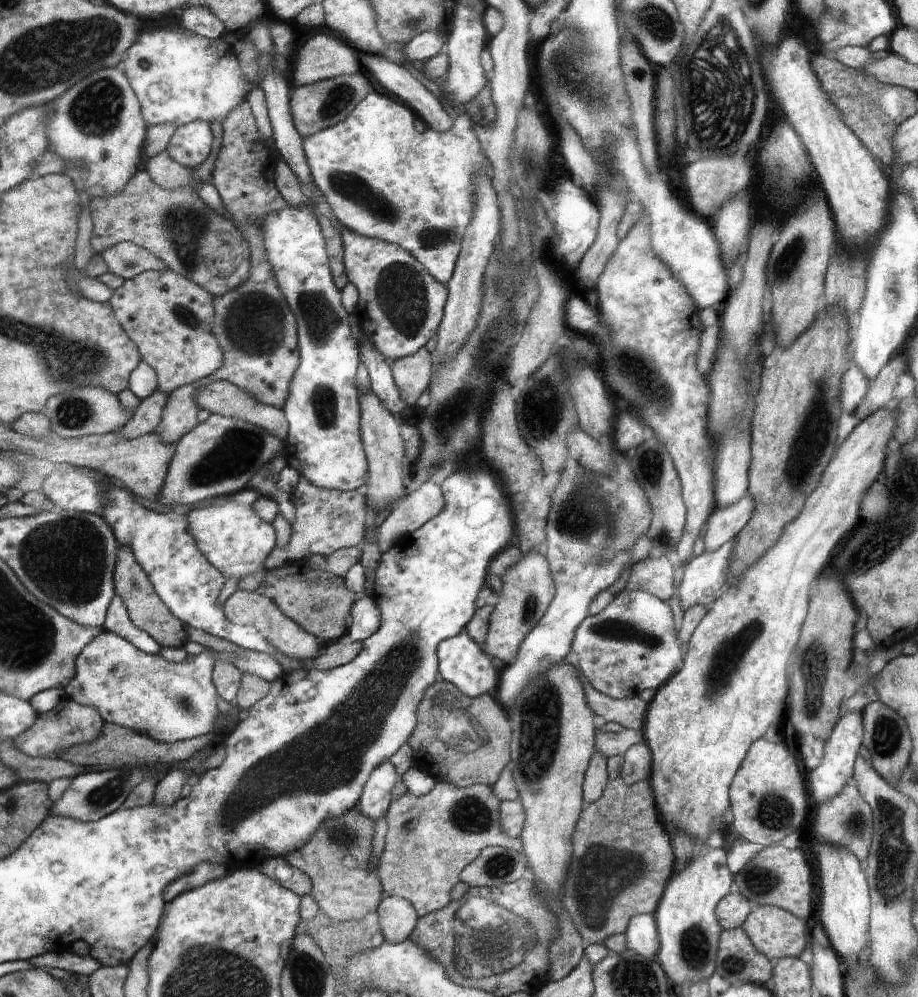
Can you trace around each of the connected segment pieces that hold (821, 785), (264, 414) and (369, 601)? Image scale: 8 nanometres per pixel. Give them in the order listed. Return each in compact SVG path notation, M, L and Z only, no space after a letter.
M857 710L838 720L832 730L832 735L825 740L822 757L819 758L818 766L813 768L809 776L812 796L818 808L821 804L829 803L836 795L839 795L848 782L853 782L855 762L859 754L862 754L864 760L872 765L870 764L872 763L871 754L862 746L862 737L862 711Z
M226 381L206 382L199 389L198 404L211 413L236 417L265 428L282 442L287 439L288 421L282 409L260 402L252 393Z
M366 593L361 599L357 598L352 606L352 617L346 634L348 642L366 640L380 628L381 620L380 609L371 593Z

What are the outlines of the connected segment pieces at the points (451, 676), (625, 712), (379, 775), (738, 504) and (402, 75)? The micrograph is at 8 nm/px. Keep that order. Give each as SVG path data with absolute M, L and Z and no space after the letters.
M462 629L455 637L445 638L436 646L437 669L439 678L451 682L462 695L466 697L480 697L484 693L495 694L499 684L498 674L492 666L492 660L480 650L480 646L469 637L469 633Z
M578 670L583 682L588 705L598 713L601 722L618 722L626 729L642 732L649 703L642 701L637 695L624 699L613 699L598 692L590 681Z
M390 759L382 761L370 773L363 786L357 802L360 810L374 822L387 814L388 807L391 805L392 790L400 780L401 776L396 773Z
M748 492L731 505L714 509L709 518L704 534L705 550L715 551L736 535L748 524L752 513L756 510L756 502Z
M358 52L358 58L360 66L366 71L370 71L372 76L386 90L389 90L392 94L396 94L398 98L402 98L402 102L405 102L406 106L410 106L411 109L414 109L423 118L424 124L428 128L433 128L440 132L446 132L451 129L453 120L450 118L450 114L441 105L440 100L437 100L436 92L428 87L420 77L416 76L415 72L378 53Z

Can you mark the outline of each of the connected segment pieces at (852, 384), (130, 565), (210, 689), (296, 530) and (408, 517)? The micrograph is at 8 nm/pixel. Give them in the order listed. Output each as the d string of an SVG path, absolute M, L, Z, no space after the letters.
M856 364L846 370L846 374L842 376L840 396L838 396L840 406L842 406L842 414L854 415L860 401L866 396L869 384L870 381Z
M119 546L114 582L118 596L126 605L130 620L136 625L136 628L147 632L160 647L180 647L180 644L184 644L188 640L188 636L184 634L182 622L165 605L165 602L162 602L161 597L156 593L152 580L145 573L129 546Z
M104 630L98 633L77 657L76 674L65 686L66 696L74 698L77 703L96 708L104 722L130 727L162 743L205 737L218 730L218 724L222 721L222 715L216 705L217 687L212 679L212 672L216 666L215 652L205 647L194 661L186 659L173 663L162 658L160 654L151 655L140 650L121 635Z
M299 475L292 496L292 504L295 506L294 520L291 524L292 534L283 547L274 548L268 558L267 568L280 569L312 554L329 556L341 548L362 545L368 526L369 511L368 503L360 492L317 487L305 476Z
M431 480L398 501L392 512L377 528L383 554L392 548L396 538L420 529L425 522L438 516L444 506L445 495L441 486Z

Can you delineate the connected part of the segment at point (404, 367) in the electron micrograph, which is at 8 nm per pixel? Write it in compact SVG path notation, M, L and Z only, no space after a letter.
M426 347L413 355L397 358L390 363L391 373L398 387L401 400L414 406L418 396L428 388L434 365Z

